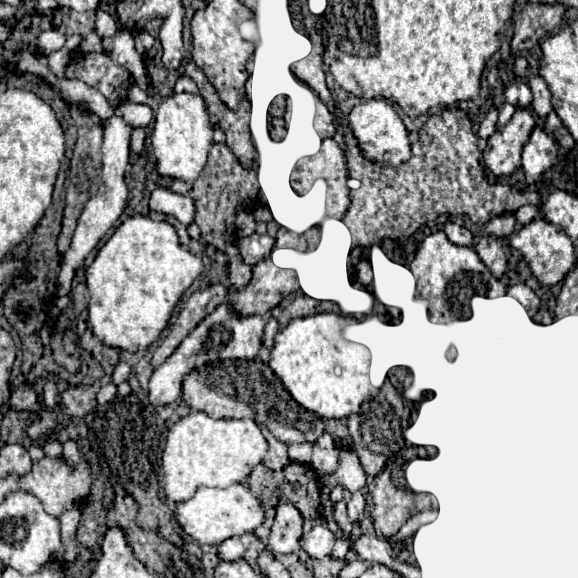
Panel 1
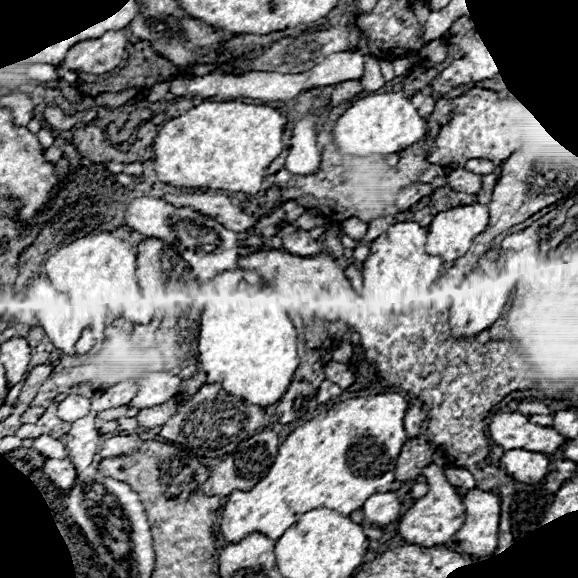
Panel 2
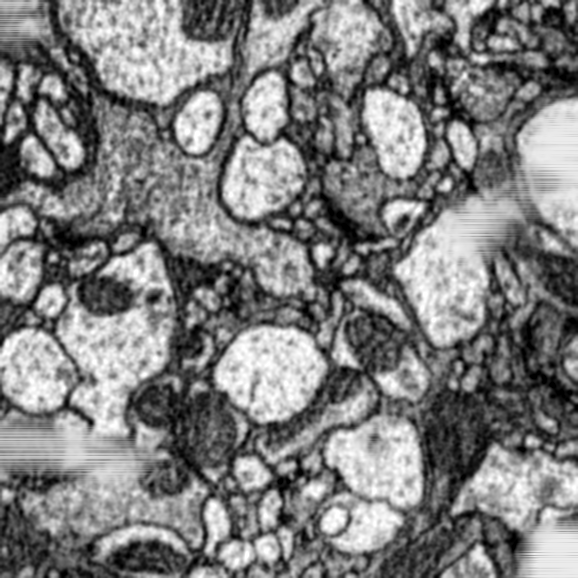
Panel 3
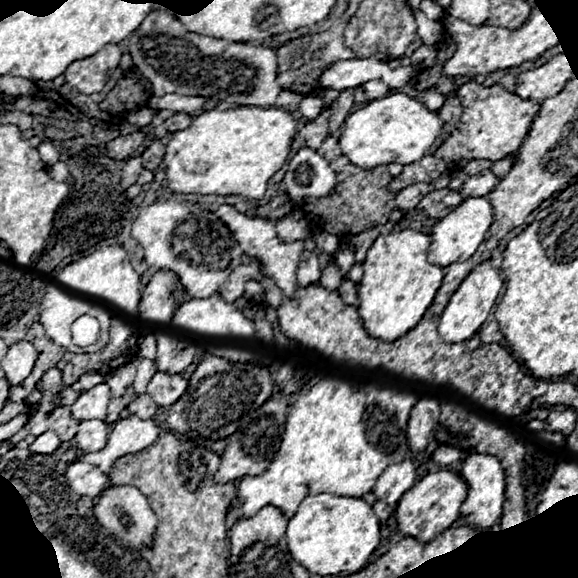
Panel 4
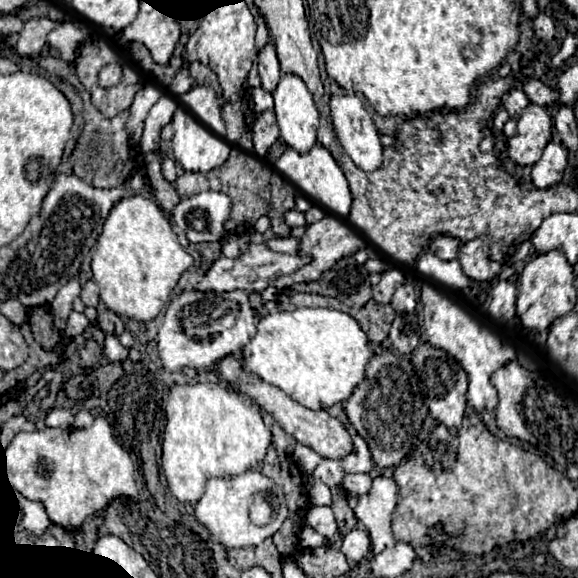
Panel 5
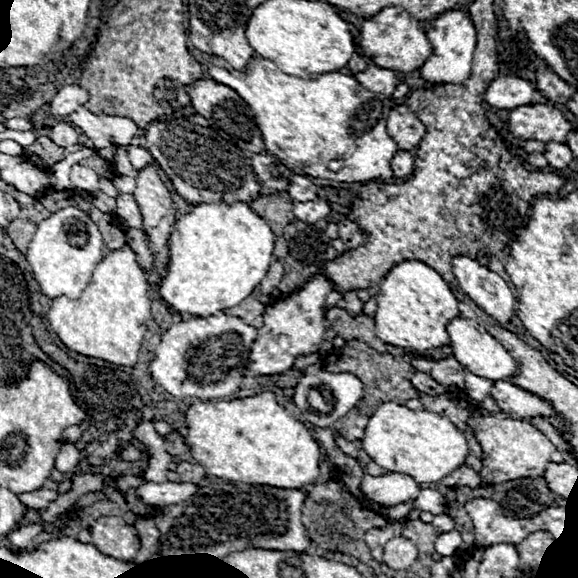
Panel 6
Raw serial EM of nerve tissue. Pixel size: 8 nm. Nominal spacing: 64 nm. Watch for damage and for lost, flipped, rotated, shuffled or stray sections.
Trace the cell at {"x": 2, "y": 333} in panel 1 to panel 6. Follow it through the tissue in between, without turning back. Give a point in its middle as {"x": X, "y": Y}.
{"x": 115, "y": 537}

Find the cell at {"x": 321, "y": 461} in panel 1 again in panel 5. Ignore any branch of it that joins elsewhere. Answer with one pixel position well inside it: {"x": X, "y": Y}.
{"x": 359, "y": 462}

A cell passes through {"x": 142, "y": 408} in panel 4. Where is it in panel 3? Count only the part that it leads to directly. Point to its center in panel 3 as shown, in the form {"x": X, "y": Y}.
{"x": 236, "y": 502}

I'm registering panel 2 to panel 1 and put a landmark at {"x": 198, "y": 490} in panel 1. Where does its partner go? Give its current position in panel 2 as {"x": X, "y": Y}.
{"x": 66, "y": 291}

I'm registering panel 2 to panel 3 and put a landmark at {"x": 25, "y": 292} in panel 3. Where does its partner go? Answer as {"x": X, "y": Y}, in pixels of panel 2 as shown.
{"x": 401, "y": 525}

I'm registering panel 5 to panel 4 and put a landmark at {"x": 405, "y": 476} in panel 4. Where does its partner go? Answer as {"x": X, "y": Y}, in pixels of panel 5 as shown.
{"x": 504, "y": 295}

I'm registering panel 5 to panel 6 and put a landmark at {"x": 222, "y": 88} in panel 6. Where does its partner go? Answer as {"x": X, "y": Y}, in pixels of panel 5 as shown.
{"x": 465, "y": 387}

